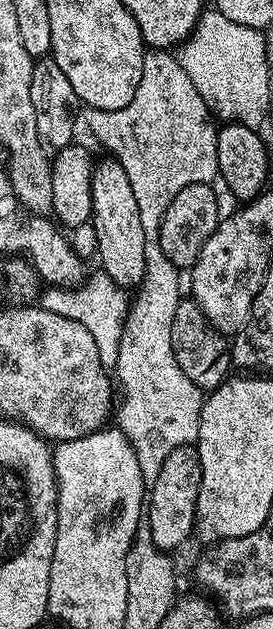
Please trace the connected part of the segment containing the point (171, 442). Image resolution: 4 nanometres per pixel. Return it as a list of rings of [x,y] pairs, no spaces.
[[[169,51],[146,52],[143,75],[139,79],[139,87],[135,87],[135,99],[131,99],[127,107],[119,107],[119,111],[86,108],[84,112],[85,125],[89,128],[90,135],[109,152],[106,154],[111,155],[112,160],[120,163],[123,171],[127,171],[127,179],[131,179],[131,191],[135,191],[135,199],[139,203],[139,220],[143,223],[145,270],[141,284],[136,286],[137,298],[132,298],[123,327],[122,341],[119,343],[115,368],[119,404],[115,409],[115,425],[131,443],[139,459],[139,471],[143,471],[143,479],[151,483],[159,475],[163,459],[167,459],[173,449],[196,442],[203,404],[203,390],[191,383],[187,375],[183,375],[183,370],[175,359],[175,351],[171,351],[171,323],[175,319],[175,307],[179,307],[183,300],[182,274],[177,265],[171,263],[167,255],[163,255],[163,247],[159,247],[159,227],[167,207],[171,207],[171,199],[175,199],[175,195],[179,195],[183,187],[191,187],[191,183],[207,185],[218,180],[218,126],[178,58]]]

